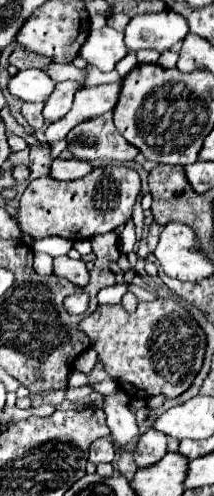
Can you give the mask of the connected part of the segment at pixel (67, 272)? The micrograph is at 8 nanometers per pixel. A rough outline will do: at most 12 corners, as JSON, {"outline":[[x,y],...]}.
{"outline":[[53,260],[53,274],[83,288],[89,272],[83,260]]}

